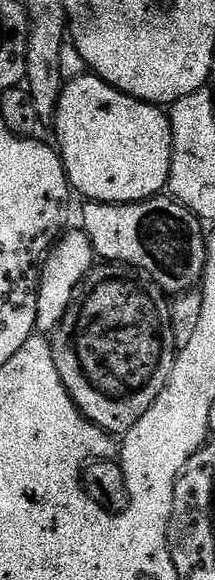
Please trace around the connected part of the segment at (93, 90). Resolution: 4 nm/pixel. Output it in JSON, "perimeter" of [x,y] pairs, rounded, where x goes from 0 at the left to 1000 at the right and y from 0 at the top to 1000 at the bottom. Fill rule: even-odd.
{"perimeter":[[[400,124],[386,134],[344,134],[302,143],[288,164],[270,167],[270,190],[251,195],[247,222],[270,222],[265,257],[307,286],[330,322],[386,334],[386,343],[479,352],[581,352],[679,348],[740,340],[795,312],[800,228],[777,191],[749,183],[656,176],[567,160],[460,134],[433,124]]]}

